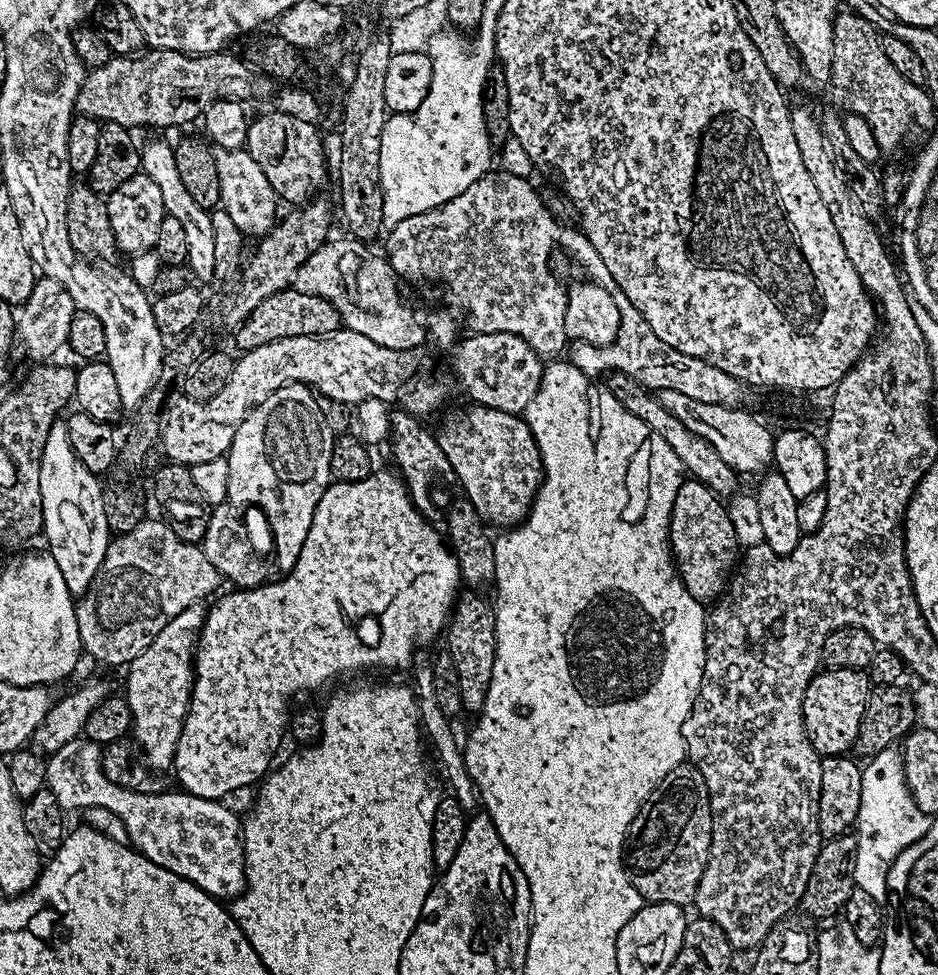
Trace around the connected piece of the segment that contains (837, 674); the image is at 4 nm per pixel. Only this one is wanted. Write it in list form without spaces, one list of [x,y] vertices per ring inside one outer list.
[[[830,668],[817,671],[806,686],[802,702],[804,729],[808,731],[814,750],[822,758],[825,756],[843,756],[855,745],[860,723],[868,705],[870,681],[867,671],[842,670]]]

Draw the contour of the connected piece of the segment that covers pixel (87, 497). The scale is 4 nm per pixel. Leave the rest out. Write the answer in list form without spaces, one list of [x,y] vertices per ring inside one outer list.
[[[67,423],[53,424],[46,438],[40,459],[40,489],[42,490],[43,539],[48,539],[46,551],[58,562],[62,578],[73,594],[83,594],[99,577],[106,556],[110,533],[104,509],[104,490],[97,473],[86,470],[70,446]]]

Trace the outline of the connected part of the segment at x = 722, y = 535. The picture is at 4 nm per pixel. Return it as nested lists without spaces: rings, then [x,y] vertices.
[[[688,478],[681,483],[672,507],[668,543],[680,580],[690,595],[703,605],[719,600],[737,567],[738,545],[725,501],[702,481]]]

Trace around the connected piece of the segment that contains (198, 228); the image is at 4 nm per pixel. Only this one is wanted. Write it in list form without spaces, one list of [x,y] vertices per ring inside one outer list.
[[[152,140],[147,145],[143,145],[140,153],[140,167],[158,185],[158,190],[162,190],[162,202],[164,203],[165,213],[178,222],[186,229],[186,247],[189,248],[187,266],[191,270],[193,277],[197,281],[212,280],[215,277],[214,270],[214,226],[209,209],[198,206],[194,202],[194,197],[186,191],[185,184],[178,174],[178,165],[174,162],[174,147],[171,143],[167,144],[164,140]]]

